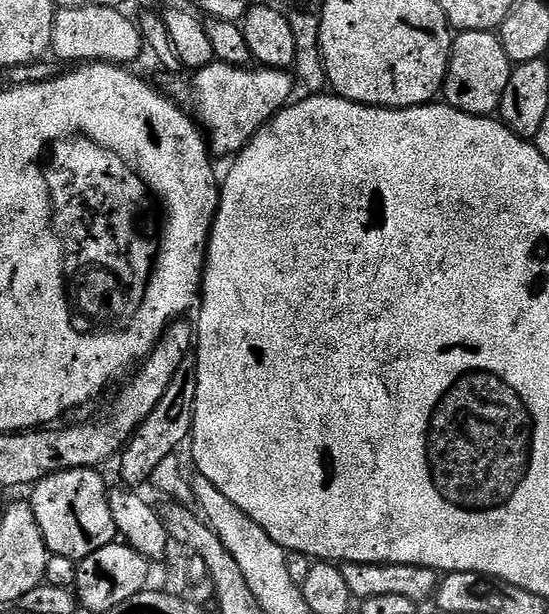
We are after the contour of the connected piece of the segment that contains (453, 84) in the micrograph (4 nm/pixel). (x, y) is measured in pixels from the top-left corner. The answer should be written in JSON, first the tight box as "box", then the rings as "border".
{"box":[444,32,512,117],"border":[[[459,32],[450,48],[450,66],[444,86],[445,104],[477,117],[497,114],[498,104],[504,99],[504,87],[508,87],[511,68],[512,62],[508,55],[504,55],[497,32]]]}

